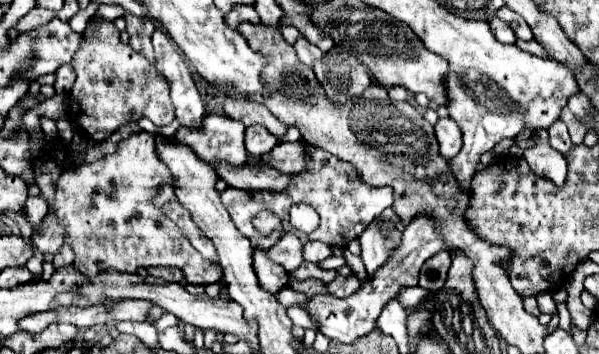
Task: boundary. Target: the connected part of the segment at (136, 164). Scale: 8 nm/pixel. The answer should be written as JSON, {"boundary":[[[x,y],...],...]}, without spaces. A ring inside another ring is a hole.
{"boundary":[[[137,132],[123,140],[117,146],[117,152],[103,156],[101,160],[93,164],[83,166],[71,166],[61,172],[61,178],[57,182],[57,194],[55,194],[55,214],[59,220],[69,228],[69,236],[65,236],[65,242],[71,244],[75,252],[75,270],[81,272],[85,278],[95,278],[103,274],[105,270],[121,270],[135,274],[139,268],[151,268],[151,266],[175,266],[185,272],[185,278],[189,284],[211,284],[221,280],[221,268],[217,264],[211,264],[205,260],[181,234],[179,226],[165,216],[163,208],[155,206],[155,198],[159,194],[159,188],[163,184],[175,184],[173,174],[169,168],[155,156],[153,150],[155,138],[149,132]]]}

